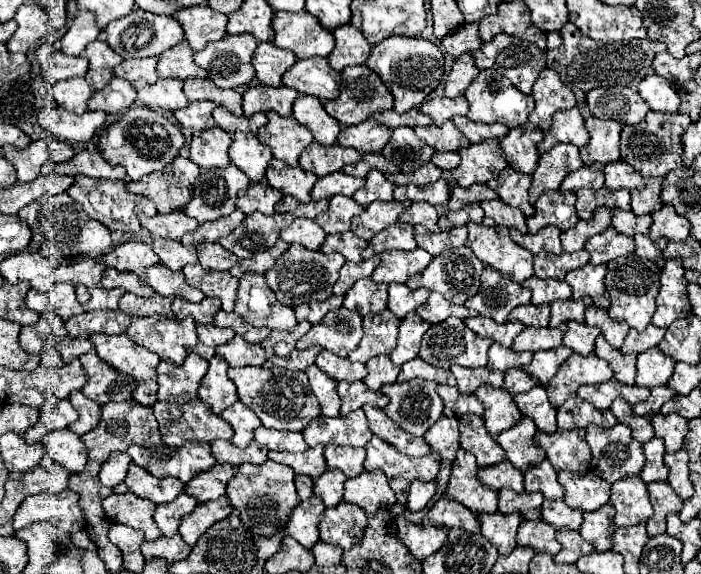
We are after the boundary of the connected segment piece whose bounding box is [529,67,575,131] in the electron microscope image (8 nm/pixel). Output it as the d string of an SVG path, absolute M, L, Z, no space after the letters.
M549 67L539 73L531 95L535 99L535 111L529 115L529 121L543 127L543 131L551 127L555 111L575 107L575 93L561 81L557 71Z

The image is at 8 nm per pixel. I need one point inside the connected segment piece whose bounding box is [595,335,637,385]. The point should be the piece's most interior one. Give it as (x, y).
(623, 366)

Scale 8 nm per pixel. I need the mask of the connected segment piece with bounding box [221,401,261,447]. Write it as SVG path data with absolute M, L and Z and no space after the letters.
M237 401L235 405L227 407L221 417L231 423L235 435L233 435L233 445L237 447L247 447L253 439L253 431L261 425L261 421L257 419L257 415L253 411L249 411L249 407L245 407L241 401Z

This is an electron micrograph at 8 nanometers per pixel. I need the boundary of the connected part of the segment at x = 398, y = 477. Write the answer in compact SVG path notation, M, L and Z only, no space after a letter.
M373 435L373 439L367 443L367 459L365 459L365 469L375 471L381 469L393 491L397 493L397 501L401 505L407 503L409 495L409 485L413 479L433 479L439 473L439 457L437 455L423 455L423 457L409 457L399 453L395 447Z

